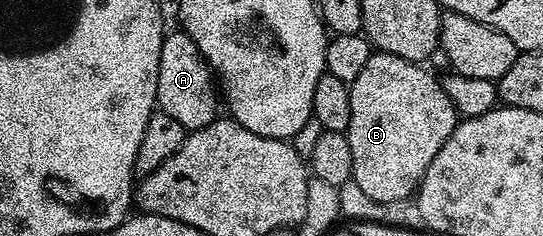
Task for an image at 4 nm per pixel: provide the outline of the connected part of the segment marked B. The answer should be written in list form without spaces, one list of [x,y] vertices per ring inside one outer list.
[[[375,50],[361,74],[349,82],[349,126],[345,135],[353,153],[351,179],[374,202],[389,204],[414,197],[429,162],[455,129],[454,102],[441,80],[423,68],[422,63]]]

